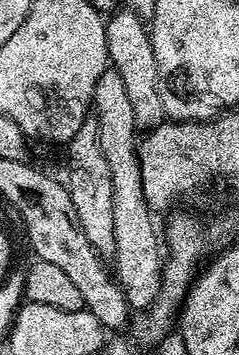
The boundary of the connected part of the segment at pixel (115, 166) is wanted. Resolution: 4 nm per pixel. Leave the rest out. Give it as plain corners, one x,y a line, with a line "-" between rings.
107,69
96,81
92,115
96,123
96,136
100,150
108,163
112,179
113,230
115,251
112,256
112,274
122,287
126,302
135,312
145,312
154,303
162,284
164,247
158,244
158,231
154,228
155,212
150,210
144,197
144,185
140,177
136,126
127,90
120,73

